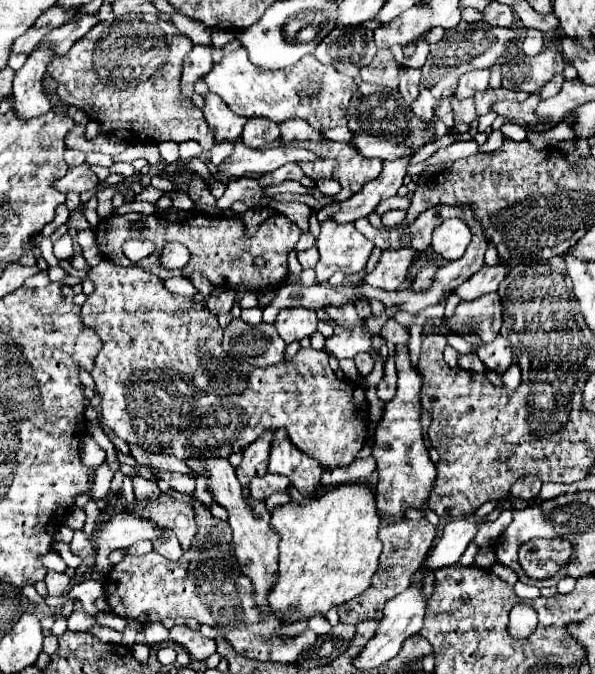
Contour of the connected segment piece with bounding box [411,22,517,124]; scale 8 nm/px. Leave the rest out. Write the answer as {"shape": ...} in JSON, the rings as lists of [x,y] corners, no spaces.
{"shape":[[[461,22],[457,28],[447,30],[445,38],[439,44],[431,44],[431,54],[421,70],[419,96],[411,104],[413,114],[421,122],[429,124],[433,120],[433,108],[437,106],[437,102],[449,98],[455,92],[459,76],[469,70],[493,68],[497,64],[497,60],[505,54],[507,42],[513,42],[515,38],[517,38],[515,28],[487,28],[483,22],[477,22],[477,24]]]}

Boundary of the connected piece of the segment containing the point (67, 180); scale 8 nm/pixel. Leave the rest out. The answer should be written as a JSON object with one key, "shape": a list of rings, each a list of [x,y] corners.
{"shape":[[[83,164],[83,166],[75,166],[75,168],[69,168],[67,174],[59,180],[53,182],[53,186],[63,192],[63,194],[69,194],[69,192],[85,192],[85,190],[93,190],[97,186],[97,176]]]}

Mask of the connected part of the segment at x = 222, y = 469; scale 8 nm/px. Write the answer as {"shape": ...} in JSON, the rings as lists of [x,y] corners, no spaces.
{"shape":[[[193,458],[187,462],[187,466],[193,470],[193,476],[207,476],[209,488],[213,492],[213,498],[217,504],[227,508],[229,512],[229,526],[233,530],[233,542],[235,542],[235,558],[237,564],[241,564],[241,570],[245,576],[251,578],[255,586],[255,604],[263,616],[271,614],[267,594],[269,588],[277,580],[277,559],[279,535],[270,527],[271,515],[265,506],[265,500],[253,500],[251,497],[243,498],[242,486],[237,479],[235,469],[229,464],[227,458],[211,458],[211,460],[199,460]]]}

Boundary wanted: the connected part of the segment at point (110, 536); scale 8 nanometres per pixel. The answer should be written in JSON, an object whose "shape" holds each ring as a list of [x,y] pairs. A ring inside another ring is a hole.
{"shape":[[[119,512],[99,524],[99,528],[91,536],[91,542],[97,546],[101,560],[109,560],[107,556],[113,550],[127,548],[139,540],[155,540],[155,538],[159,538],[157,524],[153,524],[151,520],[139,518],[135,514]]]}

